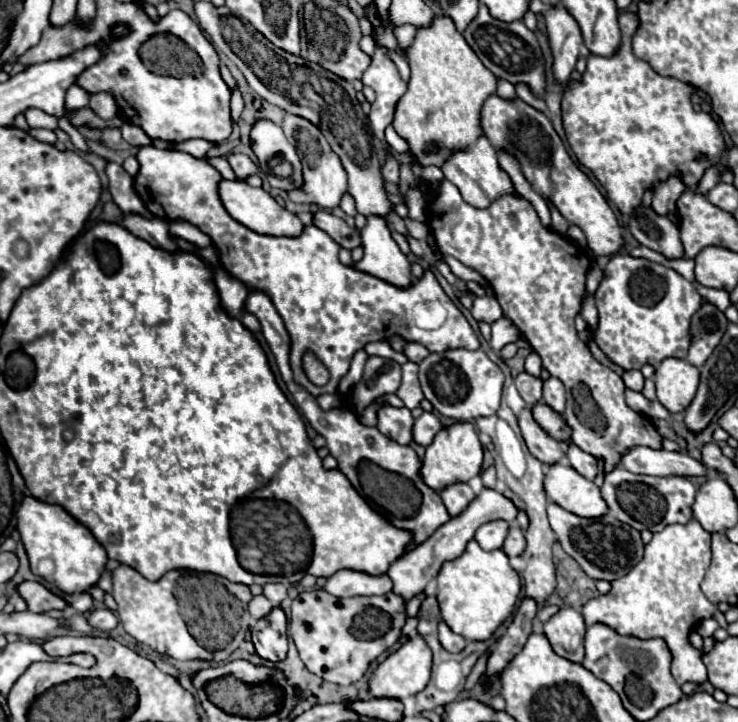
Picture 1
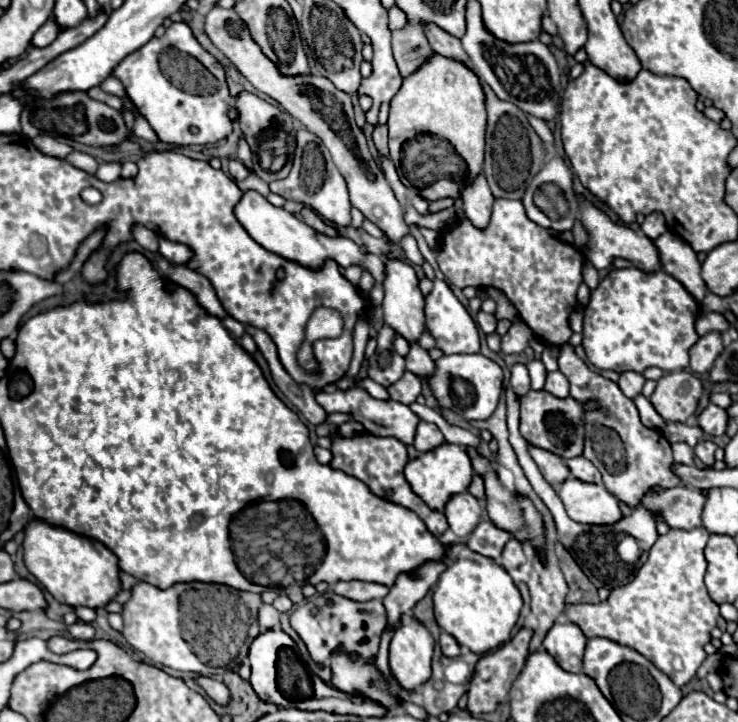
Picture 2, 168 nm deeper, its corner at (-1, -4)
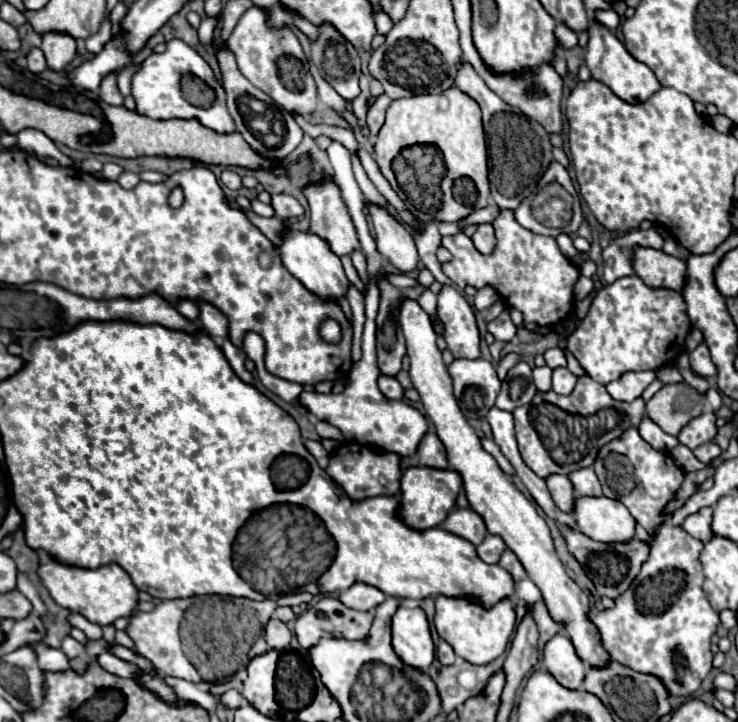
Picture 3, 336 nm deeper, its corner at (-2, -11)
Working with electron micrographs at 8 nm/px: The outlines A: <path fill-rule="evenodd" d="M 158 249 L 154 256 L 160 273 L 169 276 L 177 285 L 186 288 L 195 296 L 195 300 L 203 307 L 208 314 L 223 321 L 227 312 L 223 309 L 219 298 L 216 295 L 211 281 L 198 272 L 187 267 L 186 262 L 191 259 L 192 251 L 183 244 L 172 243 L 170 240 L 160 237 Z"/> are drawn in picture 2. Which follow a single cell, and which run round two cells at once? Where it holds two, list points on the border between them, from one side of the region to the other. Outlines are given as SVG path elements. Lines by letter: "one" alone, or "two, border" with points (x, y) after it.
A: two, border (156, 253), (173, 265), (185, 264)

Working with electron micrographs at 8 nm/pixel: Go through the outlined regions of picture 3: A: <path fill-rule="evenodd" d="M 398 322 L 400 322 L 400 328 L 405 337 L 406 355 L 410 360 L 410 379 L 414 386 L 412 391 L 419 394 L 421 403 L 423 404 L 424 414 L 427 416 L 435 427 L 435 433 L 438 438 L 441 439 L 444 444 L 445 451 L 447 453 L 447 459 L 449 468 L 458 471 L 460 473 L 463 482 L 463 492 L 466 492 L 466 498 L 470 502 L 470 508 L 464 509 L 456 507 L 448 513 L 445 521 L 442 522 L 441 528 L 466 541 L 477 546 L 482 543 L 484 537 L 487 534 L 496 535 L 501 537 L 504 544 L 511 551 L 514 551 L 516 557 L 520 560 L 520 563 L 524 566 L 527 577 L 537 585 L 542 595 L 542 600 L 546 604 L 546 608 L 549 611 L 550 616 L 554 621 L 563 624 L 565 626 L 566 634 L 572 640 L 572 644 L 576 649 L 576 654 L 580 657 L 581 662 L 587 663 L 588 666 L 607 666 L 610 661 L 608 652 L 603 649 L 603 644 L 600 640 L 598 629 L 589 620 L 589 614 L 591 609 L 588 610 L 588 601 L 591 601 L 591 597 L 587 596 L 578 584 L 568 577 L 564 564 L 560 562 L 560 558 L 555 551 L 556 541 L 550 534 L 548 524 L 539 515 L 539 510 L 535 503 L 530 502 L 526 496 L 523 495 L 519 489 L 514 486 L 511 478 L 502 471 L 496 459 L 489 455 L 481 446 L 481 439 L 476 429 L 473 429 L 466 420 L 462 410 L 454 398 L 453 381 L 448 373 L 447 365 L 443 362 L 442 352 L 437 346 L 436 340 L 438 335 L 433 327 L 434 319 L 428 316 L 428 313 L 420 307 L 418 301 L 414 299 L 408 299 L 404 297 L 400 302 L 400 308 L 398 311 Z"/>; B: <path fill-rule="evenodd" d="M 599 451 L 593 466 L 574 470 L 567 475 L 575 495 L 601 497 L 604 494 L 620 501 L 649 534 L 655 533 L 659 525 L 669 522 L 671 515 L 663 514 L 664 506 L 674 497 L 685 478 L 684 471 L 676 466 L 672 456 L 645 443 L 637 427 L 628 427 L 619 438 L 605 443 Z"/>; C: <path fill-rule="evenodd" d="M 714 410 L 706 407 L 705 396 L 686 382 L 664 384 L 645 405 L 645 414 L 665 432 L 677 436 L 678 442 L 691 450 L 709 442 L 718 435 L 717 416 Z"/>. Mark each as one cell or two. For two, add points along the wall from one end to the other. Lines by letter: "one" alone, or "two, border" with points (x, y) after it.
A: two, border (470, 508), (479, 514), (489, 533)
B: two, border (593, 466), (598, 480), (603, 493)
C: two, border (707, 408), (693, 418), (677, 435)

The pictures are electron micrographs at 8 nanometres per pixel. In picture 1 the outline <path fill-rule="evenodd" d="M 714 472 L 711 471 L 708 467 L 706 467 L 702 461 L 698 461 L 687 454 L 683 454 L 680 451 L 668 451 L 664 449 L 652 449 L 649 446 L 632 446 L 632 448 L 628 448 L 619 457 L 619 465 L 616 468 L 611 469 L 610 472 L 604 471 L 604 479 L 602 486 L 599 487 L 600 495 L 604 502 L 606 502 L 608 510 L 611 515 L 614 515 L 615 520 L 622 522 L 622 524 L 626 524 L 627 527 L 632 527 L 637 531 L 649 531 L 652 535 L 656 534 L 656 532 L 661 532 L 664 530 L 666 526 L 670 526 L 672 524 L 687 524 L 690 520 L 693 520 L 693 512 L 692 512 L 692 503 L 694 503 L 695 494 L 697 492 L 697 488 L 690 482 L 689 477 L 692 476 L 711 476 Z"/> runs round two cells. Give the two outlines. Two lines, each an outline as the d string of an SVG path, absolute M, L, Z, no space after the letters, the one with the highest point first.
M632 446L619 457L619 466L635 474L663 476L711 476L714 474L702 461L680 451Z
M619 465L611 469L610 472L604 471L604 479L602 486L599 487L600 495L606 502L611 515L615 520L632 527L637 531L649 531L652 535L661 532L666 526L672 524L687 524L693 520L692 503L694 503L697 488L690 482L687 476L663 476L654 477L650 475L635 474L629 472Z

